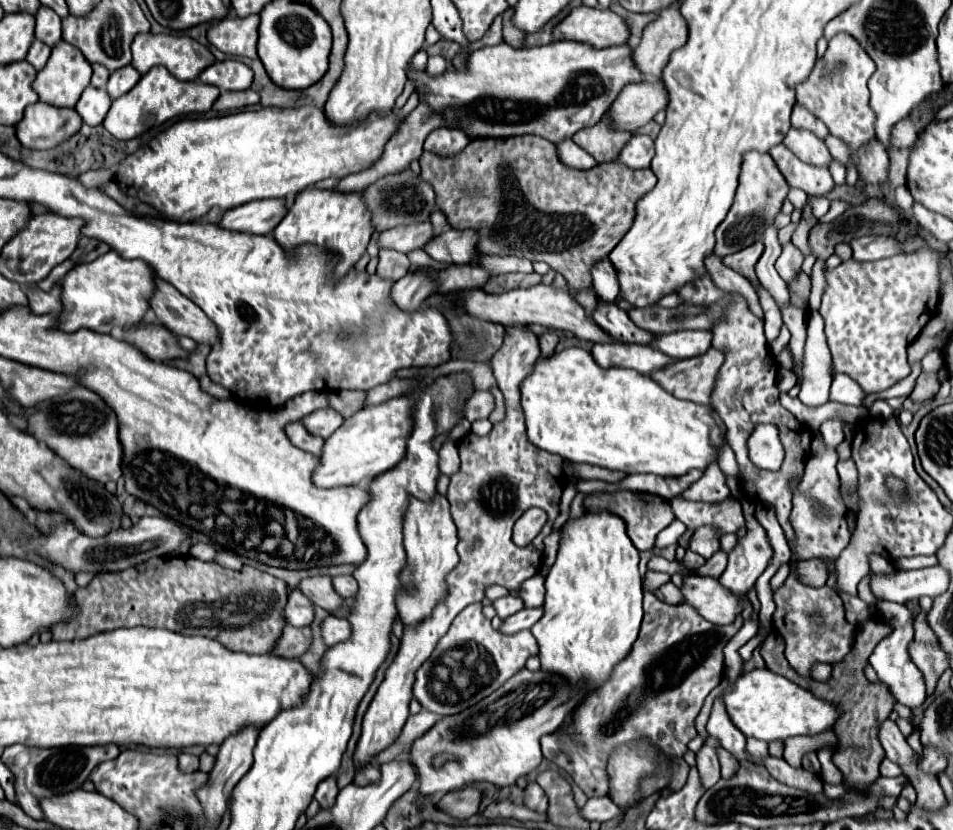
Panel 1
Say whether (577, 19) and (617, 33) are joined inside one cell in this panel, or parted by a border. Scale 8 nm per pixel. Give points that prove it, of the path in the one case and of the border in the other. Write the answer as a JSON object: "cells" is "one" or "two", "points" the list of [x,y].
{"cells":"one","points":[[578,18],[595,15]]}

